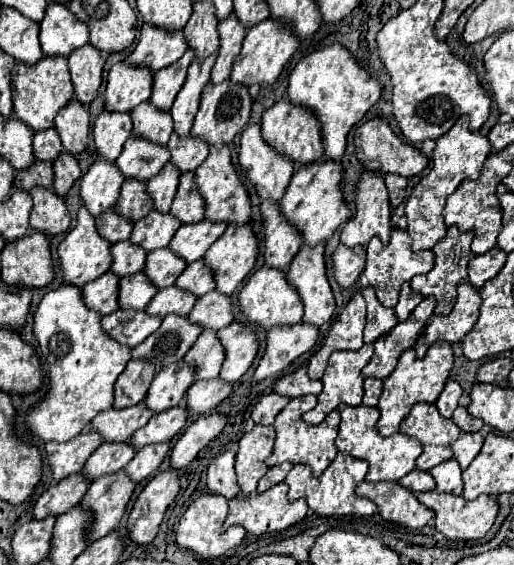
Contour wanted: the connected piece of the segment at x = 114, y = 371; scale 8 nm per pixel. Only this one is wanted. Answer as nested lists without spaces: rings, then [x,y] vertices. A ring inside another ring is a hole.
[[[75,285],[49,291],[33,315],[33,333],[49,367],[51,389],[47,399],[29,411],[27,427],[45,443],[79,435],[97,413],[113,405],[113,385],[131,359],[131,347],[111,339],[101,327],[101,317],[83,303],[81,287]]]

